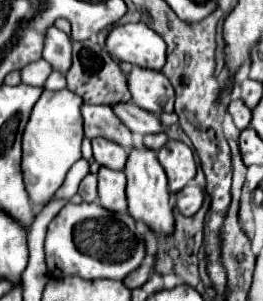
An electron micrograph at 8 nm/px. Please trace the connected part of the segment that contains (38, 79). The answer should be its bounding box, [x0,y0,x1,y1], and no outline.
[21,59,51,87]

